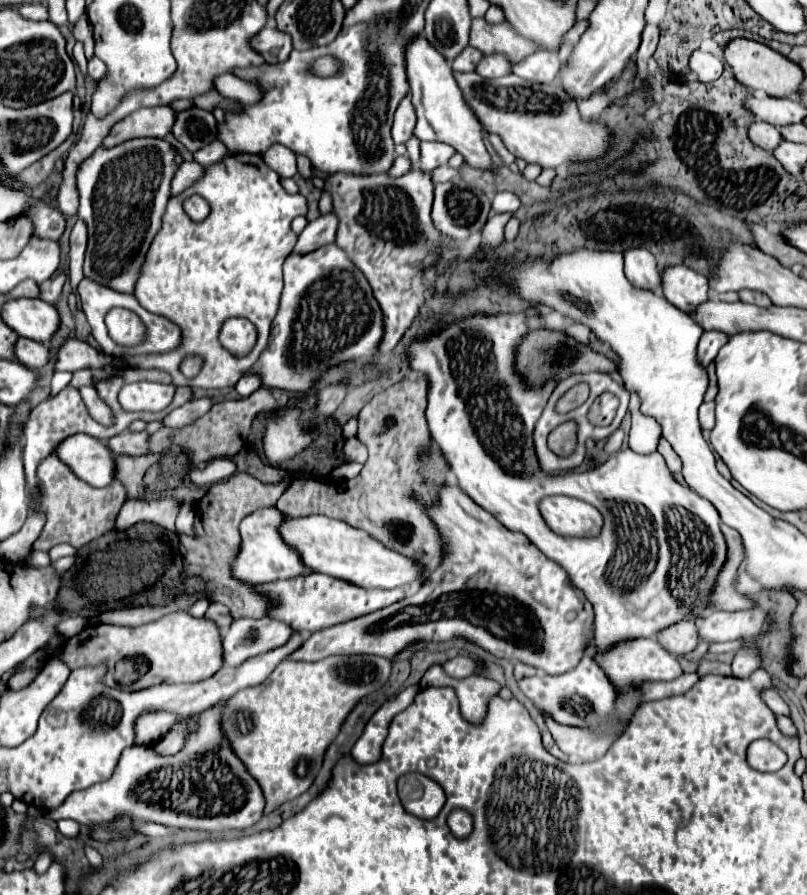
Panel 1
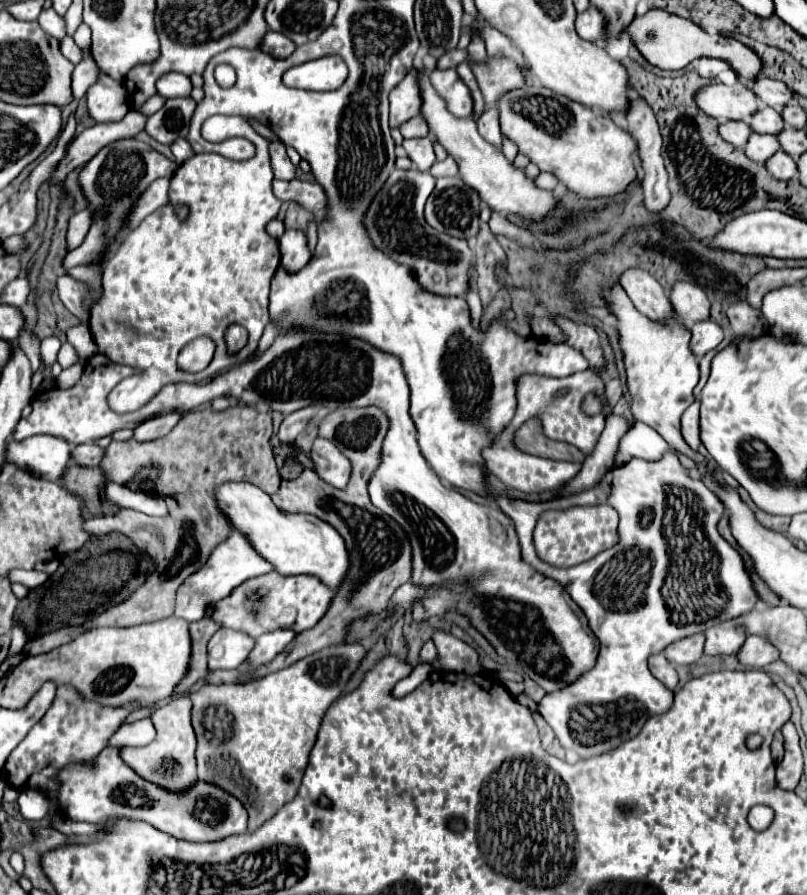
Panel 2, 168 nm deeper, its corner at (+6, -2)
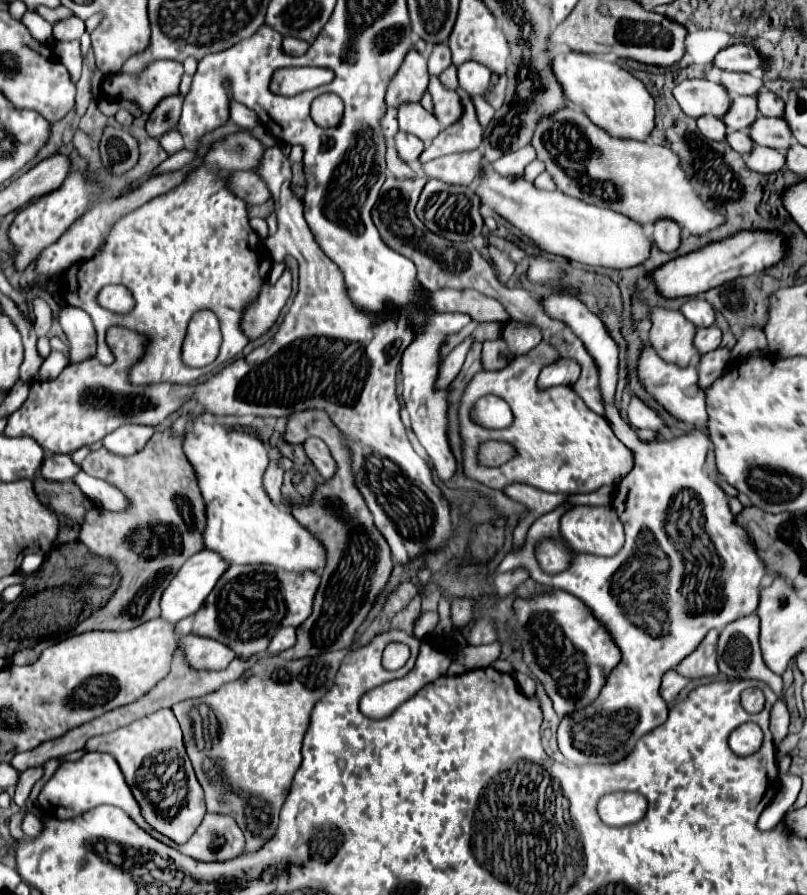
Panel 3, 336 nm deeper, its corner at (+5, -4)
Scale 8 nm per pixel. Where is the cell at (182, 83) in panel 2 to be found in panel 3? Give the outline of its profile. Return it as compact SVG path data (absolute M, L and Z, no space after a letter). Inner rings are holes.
M157 60L151 62L149 66L145 66L139 74L125 74L125 72L117 72L113 76L105 76L101 80L101 96L105 100L129 100L133 104L137 104L145 114L149 114L163 98L179 94L179 80L183 76L183 64L181 62L173 62L173 60Z

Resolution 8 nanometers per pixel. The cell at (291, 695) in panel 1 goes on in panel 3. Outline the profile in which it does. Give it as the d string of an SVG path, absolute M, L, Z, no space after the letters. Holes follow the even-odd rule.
M325 652L301 660L265 656L265 660L249 668L251 674L245 680L223 684L213 694L199 698L215 714L217 734L205 728L197 738L195 728L189 728L185 750L205 790L207 812L233 816L245 834L247 852L257 852L257 848L275 836L279 810L301 766L301 744L309 726L309 714L315 702L333 686L345 652Z

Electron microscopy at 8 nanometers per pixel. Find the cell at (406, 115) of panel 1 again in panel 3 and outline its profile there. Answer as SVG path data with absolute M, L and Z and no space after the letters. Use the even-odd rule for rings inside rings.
M411 48L401 68L395 72L393 80L389 82L385 102L387 106L393 106L393 108L397 108L403 102L419 102L427 84L429 84L427 60L423 54Z

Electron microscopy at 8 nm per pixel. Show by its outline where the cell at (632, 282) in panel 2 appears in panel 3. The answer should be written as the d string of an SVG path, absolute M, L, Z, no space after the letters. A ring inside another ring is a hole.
M655 308L651 314L651 324L649 344L665 362L681 368L697 362L699 352L693 346L695 326L681 312Z

